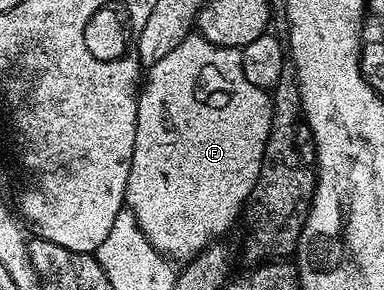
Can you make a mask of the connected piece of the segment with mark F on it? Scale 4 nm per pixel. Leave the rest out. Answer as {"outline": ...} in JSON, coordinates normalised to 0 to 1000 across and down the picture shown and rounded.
{"outline":[[[492,121],[430,203],[409,203],[409,217],[380,241],[378,276],[362,310],[362,352],[357,355],[357,466],[346,493],[346,576],[331,634],[328,717],[346,728],[362,779],[409,852],[409,866],[438,893],[477,907],[508,886],[526,859],[552,841],[602,772],[612,745],[646,703],[664,634],[674,624],[674,593],[685,572],[685,524],[695,469],[706,448],[706,341],[688,310],[672,307],[633,255],[633,186],[620,169],[576,162],[544,148],[534,131],[516,121]]]}

